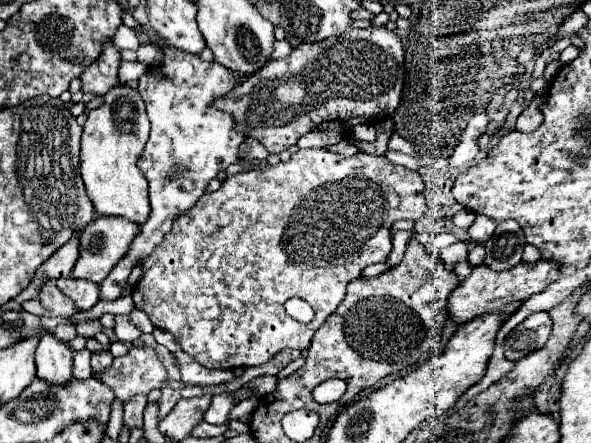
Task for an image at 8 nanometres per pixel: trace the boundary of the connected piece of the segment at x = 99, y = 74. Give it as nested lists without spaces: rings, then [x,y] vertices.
[[[109,41],[107,45],[103,45],[101,57],[83,71],[81,91],[91,95],[105,95],[111,87],[119,85],[119,79],[117,79],[119,63],[121,63],[119,49]]]

